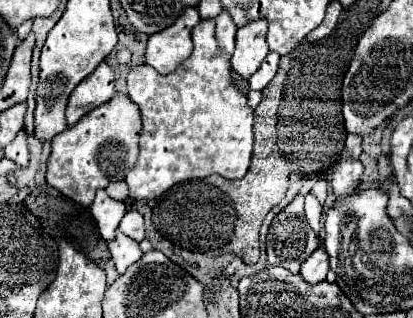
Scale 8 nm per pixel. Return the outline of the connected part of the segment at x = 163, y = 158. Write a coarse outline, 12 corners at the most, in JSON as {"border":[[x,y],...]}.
{"border":[[214,21],[170,75],[128,73],[142,133],[130,199],[242,179],[252,109]]}

